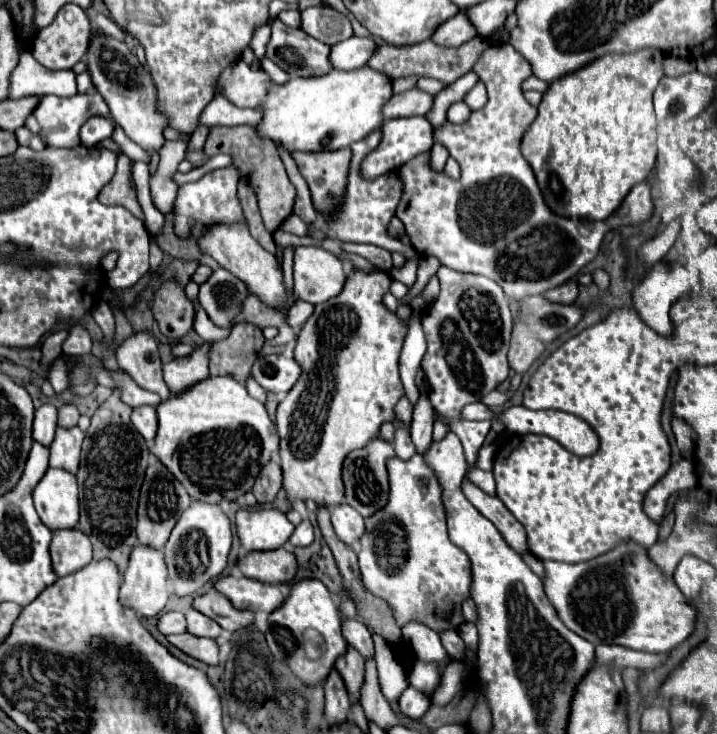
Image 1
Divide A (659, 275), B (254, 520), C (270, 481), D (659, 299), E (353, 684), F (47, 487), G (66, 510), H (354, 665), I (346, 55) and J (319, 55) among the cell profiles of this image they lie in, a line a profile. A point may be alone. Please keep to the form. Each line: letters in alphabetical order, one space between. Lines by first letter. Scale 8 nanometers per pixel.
A D
B
C
E H
F G
I
J

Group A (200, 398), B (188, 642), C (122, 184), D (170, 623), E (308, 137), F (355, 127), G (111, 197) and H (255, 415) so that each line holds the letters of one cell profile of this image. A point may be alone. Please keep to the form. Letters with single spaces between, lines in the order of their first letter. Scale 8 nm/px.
A H
B
C G
D
E F

